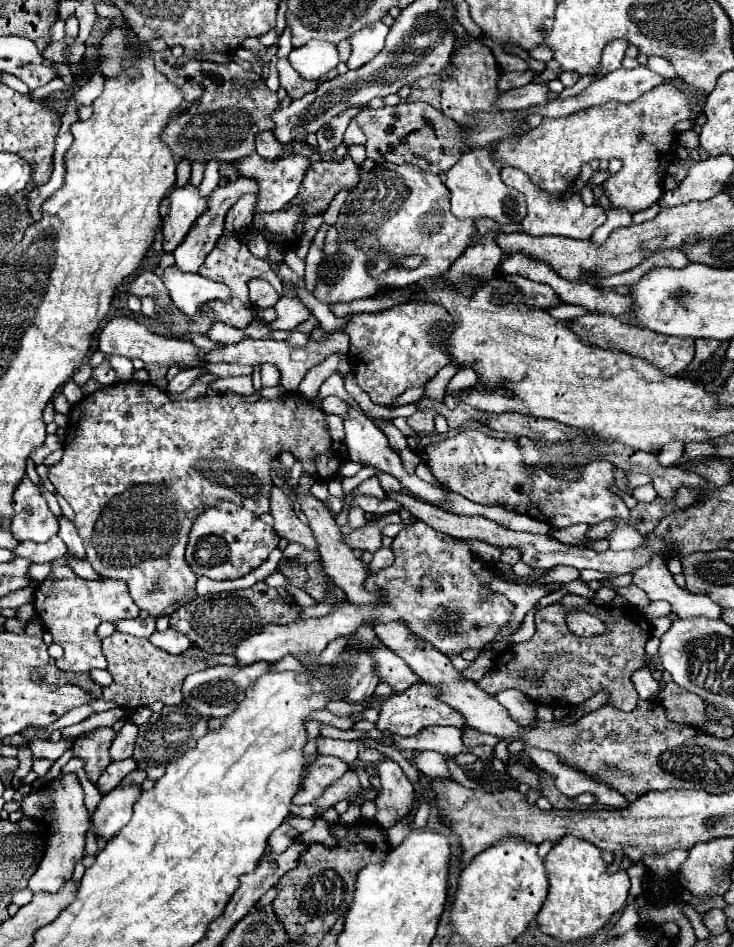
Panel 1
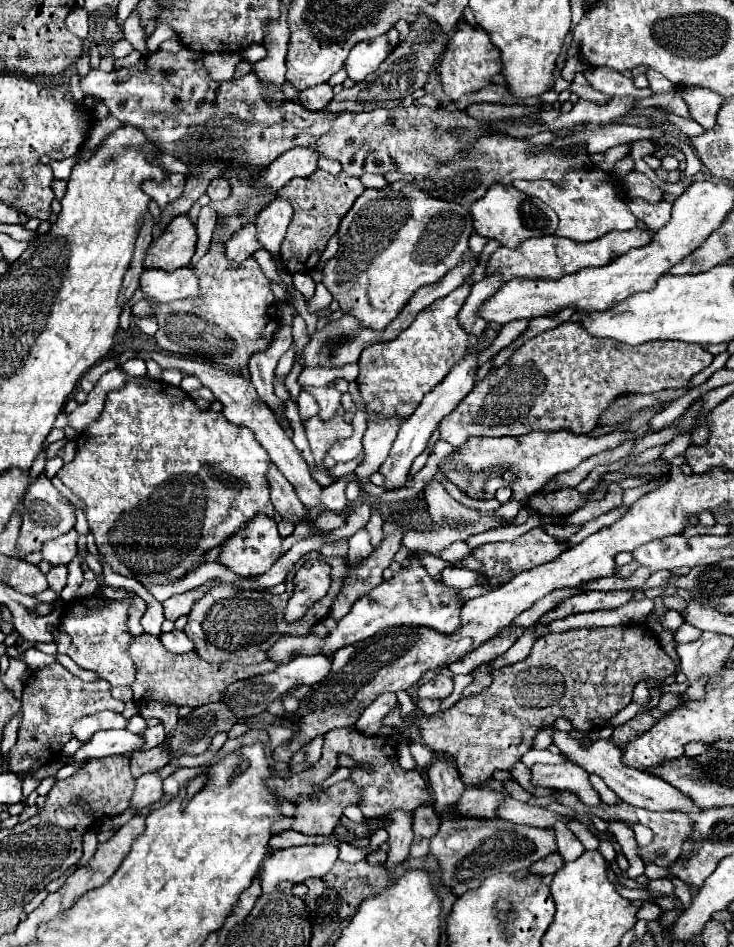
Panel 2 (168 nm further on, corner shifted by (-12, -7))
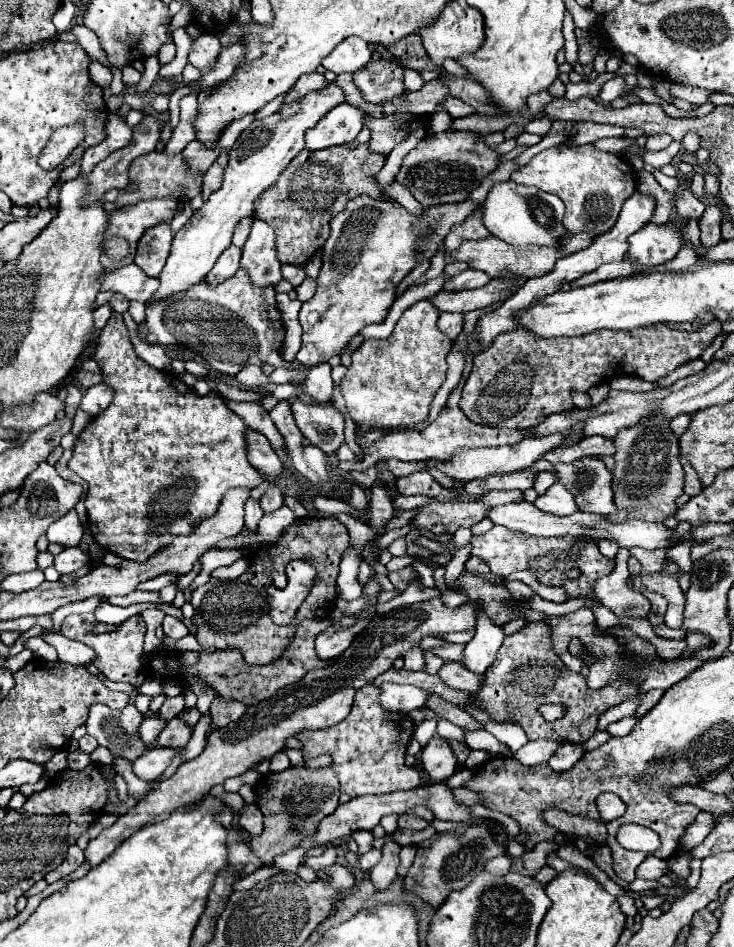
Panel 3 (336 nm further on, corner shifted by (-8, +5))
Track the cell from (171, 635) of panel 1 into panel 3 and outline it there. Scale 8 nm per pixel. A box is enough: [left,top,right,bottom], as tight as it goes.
[162,616,188,640]

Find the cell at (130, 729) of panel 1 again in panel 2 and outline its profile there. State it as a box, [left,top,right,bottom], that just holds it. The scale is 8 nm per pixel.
[142,724,166,750]

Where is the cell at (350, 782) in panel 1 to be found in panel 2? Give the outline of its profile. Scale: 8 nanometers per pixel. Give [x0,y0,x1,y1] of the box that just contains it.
[292,778,360,836]

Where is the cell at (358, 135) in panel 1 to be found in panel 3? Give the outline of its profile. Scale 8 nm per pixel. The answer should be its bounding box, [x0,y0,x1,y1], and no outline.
[254,144,386,266]

